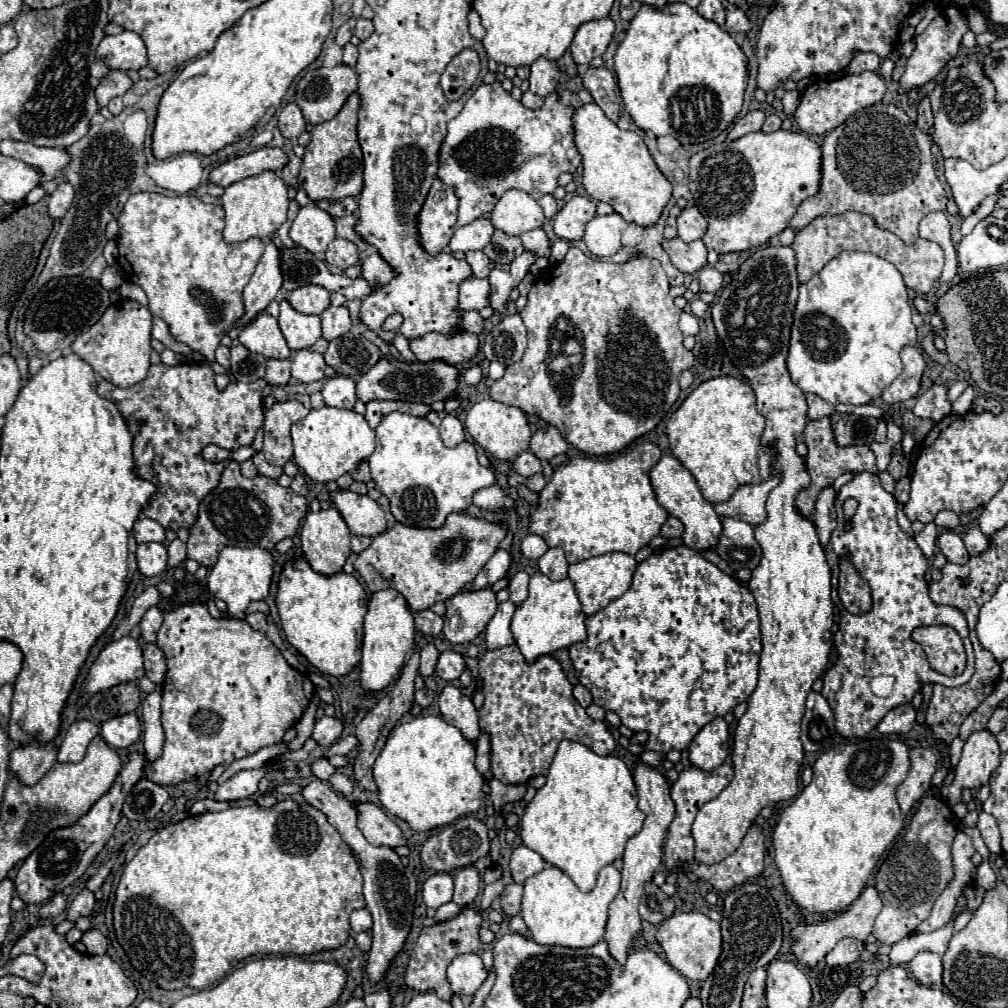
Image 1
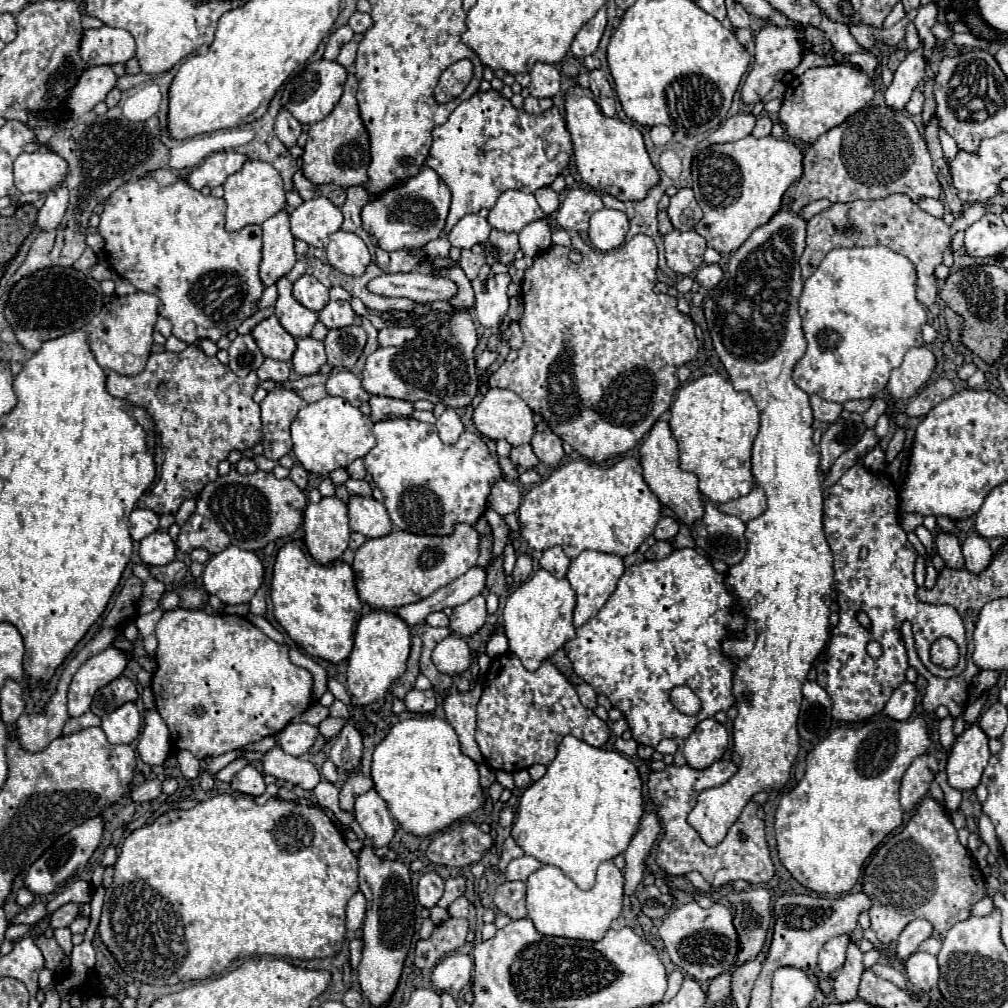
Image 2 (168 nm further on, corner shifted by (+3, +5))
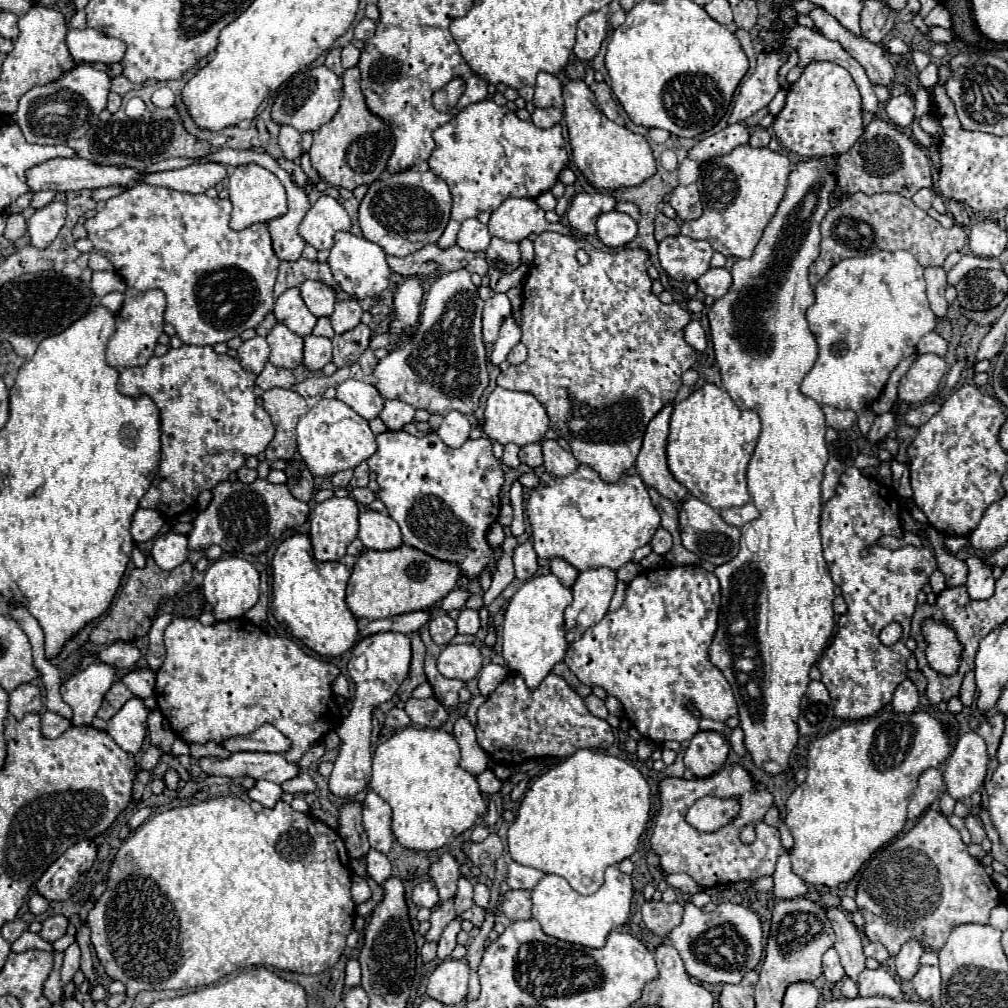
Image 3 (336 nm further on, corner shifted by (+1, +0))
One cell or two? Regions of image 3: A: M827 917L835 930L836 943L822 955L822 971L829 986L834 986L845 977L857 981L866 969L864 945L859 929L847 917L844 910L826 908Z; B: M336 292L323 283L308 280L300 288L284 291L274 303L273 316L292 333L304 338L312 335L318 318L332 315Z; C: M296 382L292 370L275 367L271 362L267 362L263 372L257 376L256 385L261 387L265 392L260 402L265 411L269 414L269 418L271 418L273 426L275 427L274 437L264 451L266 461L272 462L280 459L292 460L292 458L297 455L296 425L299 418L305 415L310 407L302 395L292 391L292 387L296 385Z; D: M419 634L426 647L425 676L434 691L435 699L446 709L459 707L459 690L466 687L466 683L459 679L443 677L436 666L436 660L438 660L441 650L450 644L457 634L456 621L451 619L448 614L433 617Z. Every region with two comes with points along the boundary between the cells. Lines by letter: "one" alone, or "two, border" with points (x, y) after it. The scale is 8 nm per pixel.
A: two, border (834, 947), (839, 962), (846, 976)
B: two, border (300, 288), (299, 293), (302, 301), (318, 317)
C: two, border (291, 389), (273, 387), (264, 391)
D: two, border (427, 626), (430, 636), (443, 646)

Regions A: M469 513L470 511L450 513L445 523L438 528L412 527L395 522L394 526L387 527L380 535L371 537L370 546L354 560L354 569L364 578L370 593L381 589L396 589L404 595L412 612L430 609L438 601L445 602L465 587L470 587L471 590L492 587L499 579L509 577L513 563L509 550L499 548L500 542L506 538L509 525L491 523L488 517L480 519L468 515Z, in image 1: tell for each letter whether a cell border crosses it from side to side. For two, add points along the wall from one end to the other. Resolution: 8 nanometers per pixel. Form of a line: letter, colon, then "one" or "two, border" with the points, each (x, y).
A: two, border (499, 548), (481, 567), (471, 581), (470, 586)

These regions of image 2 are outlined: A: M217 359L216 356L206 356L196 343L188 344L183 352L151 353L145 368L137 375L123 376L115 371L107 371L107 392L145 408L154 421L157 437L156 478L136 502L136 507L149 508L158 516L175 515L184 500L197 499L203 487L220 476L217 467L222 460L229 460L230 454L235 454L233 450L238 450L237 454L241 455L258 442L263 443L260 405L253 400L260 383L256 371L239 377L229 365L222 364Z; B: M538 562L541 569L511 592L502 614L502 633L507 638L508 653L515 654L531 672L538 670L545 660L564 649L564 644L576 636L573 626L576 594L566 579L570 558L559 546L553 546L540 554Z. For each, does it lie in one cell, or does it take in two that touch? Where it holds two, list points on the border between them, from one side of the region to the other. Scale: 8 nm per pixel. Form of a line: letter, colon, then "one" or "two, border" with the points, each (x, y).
A: one
B: two, border (541, 569), (550, 571), (556, 577), (565, 578)

